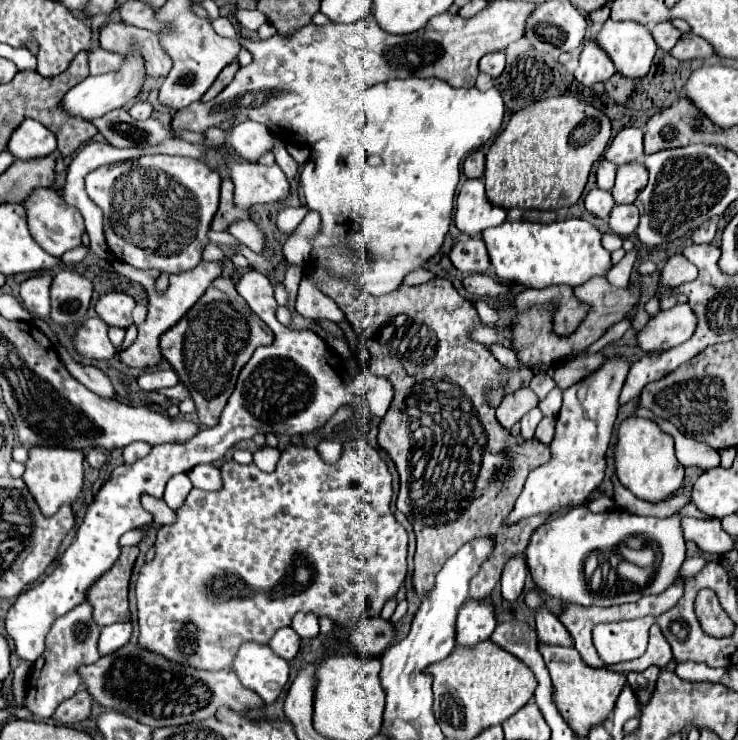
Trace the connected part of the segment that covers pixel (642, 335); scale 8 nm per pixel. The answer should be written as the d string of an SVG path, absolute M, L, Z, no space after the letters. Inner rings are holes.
M678 304L672 310L664 310L652 316L648 328L638 332L638 344L642 350L668 350L684 344L696 330L696 314L688 304Z

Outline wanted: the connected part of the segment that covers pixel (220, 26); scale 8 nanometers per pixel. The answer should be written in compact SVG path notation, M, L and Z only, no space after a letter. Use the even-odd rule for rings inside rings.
M216 18L216 20L210 20L212 22L212 28L218 32L218 34L222 34L222 36L228 36L228 38L238 38L238 34L236 34L236 30L234 30L234 26L230 24L230 20L228 18Z

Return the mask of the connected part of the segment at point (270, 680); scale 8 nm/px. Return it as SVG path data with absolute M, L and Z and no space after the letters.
M244 642L234 658L234 672L242 686L254 690L266 704L274 704L288 682L290 666L268 646Z

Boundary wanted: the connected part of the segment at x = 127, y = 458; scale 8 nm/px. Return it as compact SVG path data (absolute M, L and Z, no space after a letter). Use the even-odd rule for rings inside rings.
M134 442L134 444L124 446L124 464L134 464L136 460L148 456L150 450L152 450L152 446L146 442Z

